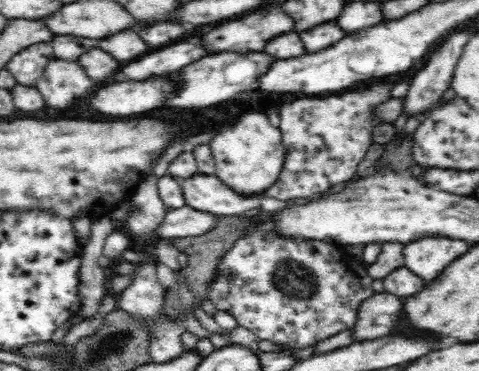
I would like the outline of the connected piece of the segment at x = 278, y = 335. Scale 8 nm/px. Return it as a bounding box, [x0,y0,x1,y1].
[207,229,375,349]

